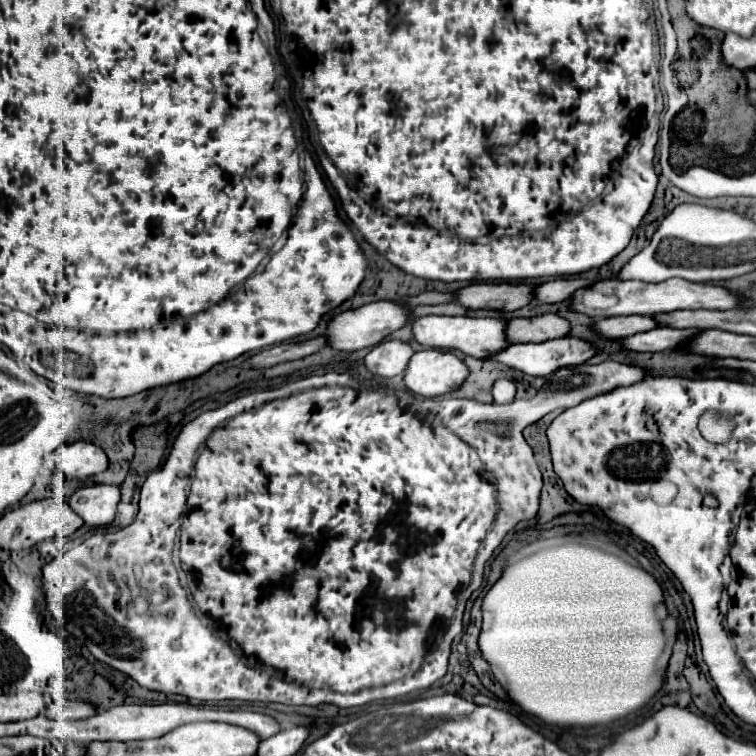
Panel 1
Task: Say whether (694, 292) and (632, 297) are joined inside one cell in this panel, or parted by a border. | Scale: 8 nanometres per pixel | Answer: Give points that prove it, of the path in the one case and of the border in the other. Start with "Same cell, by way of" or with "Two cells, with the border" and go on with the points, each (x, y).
Same cell, by way of (663, 297)

